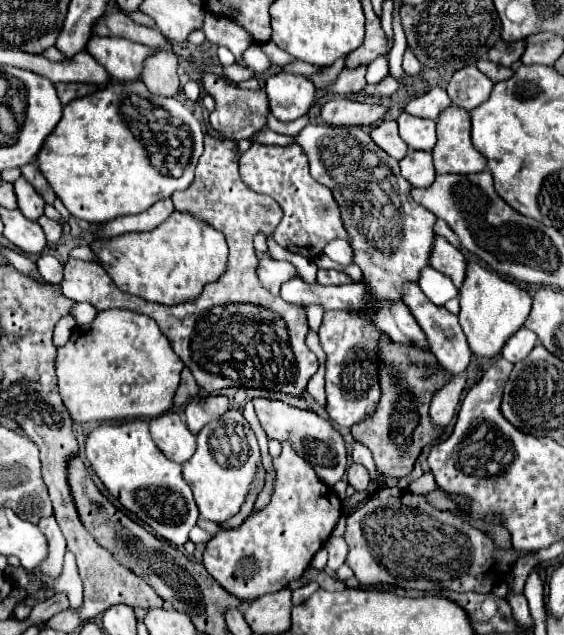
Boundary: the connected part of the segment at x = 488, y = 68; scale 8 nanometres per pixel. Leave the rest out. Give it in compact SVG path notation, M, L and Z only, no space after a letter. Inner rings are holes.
M480 60L476 66L478 66L478 68L482 70L482 74L486 74L494 84L500 82L500 80L508 80L508 78L514 74L512 68L502 68L502 66L496 66L496 64L486 62L486 60Z

